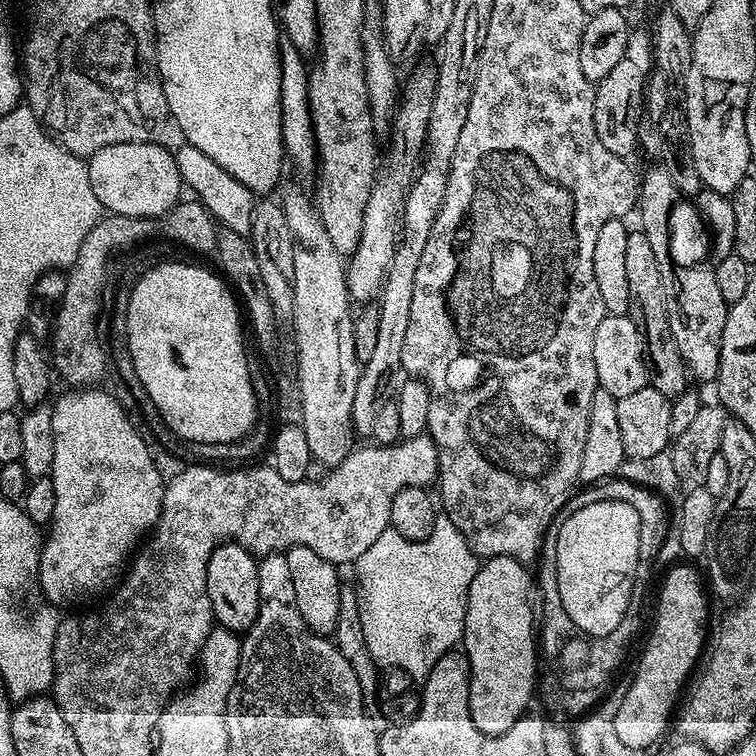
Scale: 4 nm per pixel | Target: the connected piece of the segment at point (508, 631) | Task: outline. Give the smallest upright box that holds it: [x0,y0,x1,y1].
[462,556,538,736]

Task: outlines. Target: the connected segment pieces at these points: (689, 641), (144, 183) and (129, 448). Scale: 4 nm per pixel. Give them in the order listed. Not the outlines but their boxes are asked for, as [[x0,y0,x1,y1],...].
[[614,562,708,750],[87,142,182,218],[38,386,166,604]]

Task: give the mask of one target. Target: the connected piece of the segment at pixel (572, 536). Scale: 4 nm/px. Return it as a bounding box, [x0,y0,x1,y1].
[558,502,640,636]

